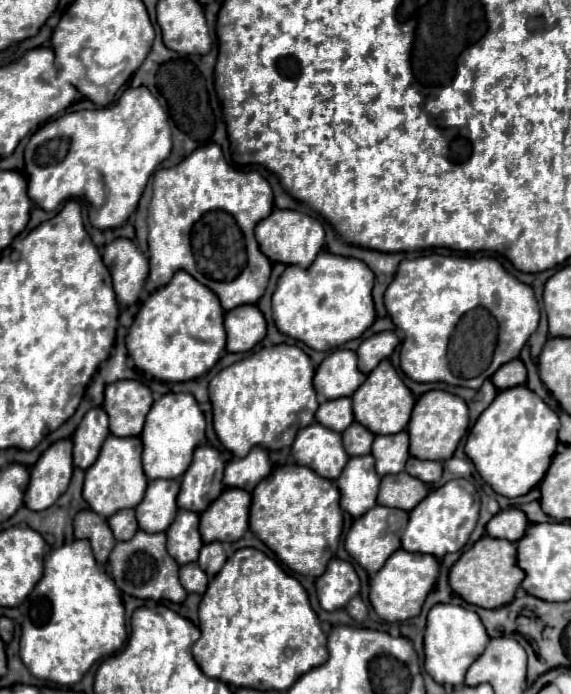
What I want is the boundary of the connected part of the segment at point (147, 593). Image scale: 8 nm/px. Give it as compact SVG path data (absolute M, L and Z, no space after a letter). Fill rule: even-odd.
M137 531L131 541L121 541L115 545L109 557L111 577L119 591L137 597L137 599L153 599L153 601L171 601L183 603L187 591L179 583L179 565L165 549L165 533L145 533Z

